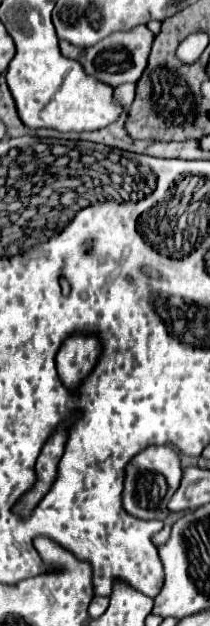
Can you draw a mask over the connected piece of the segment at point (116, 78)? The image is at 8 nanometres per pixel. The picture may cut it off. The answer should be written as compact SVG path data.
M138 25L132 31L112 33L88 49L78 49L68 41L60 41L60 51L66 57L72 57L78 63L82 63L82 67L86 69L88 75L92 75L92 77L96 77L96 79L100 79L112 87L118 87L122 83L136 83L140 79L140 75L148 63L152 41L154 41L154 35L150 33L150 29L146 25Z

